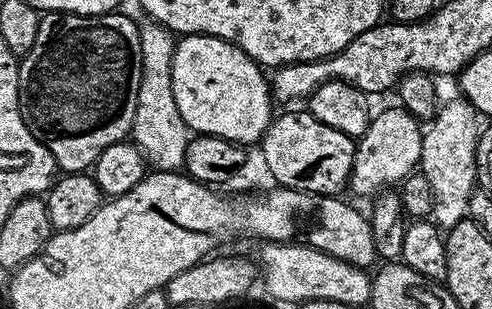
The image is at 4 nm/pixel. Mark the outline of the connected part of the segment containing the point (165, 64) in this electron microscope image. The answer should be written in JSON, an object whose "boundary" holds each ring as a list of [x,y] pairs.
{"boundary":[[[144,20],[139,25],[141,39],[141,91],[137,91],[137,115],[133,115],[133,127],[130,140],[139,150],[152,170],[160,173],[173,173],[184,168],[186,148],[189,147],[193,134],[187,128],[181,111],[177,111],[177,99],[173,99],[173,55],[177,44],[176,34],[159,24],[158,21]]]}

